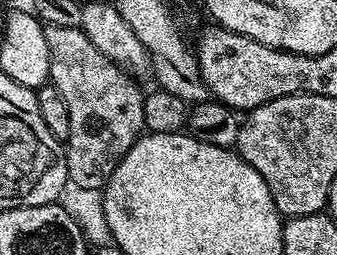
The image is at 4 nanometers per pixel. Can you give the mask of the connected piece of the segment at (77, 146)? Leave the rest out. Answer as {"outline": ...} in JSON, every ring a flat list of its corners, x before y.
{"outline":[[46,25,43,32,49,45,50,82,65,97,65,109,69,109,69,133,65,140,67,178,82,188,102,191,113,169,144,134,144,88,139,88,128,72,105,57,81,28]]}

